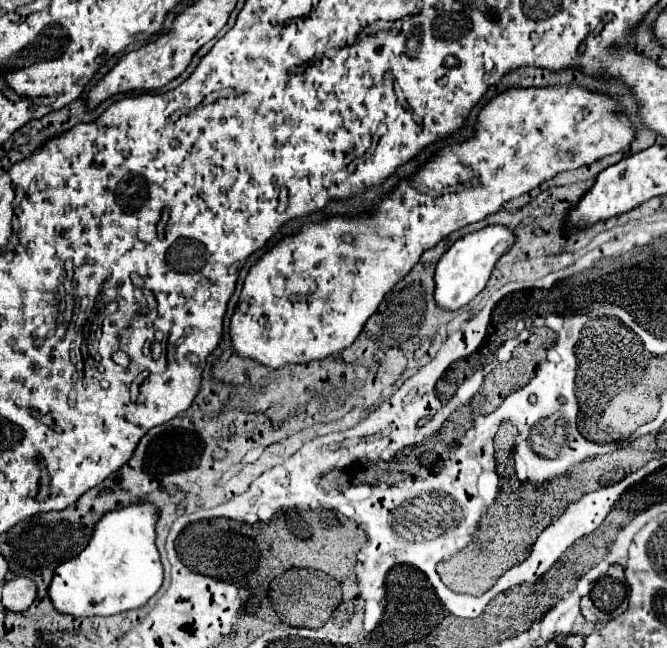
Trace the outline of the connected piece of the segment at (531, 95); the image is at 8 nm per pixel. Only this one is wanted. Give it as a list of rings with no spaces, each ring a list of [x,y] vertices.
[[[576,85],[510,89],[494,97],[478,115],[476,135],[472,139],[438,151],[412,181],[404,181],[404,189],[396,189],[384,197],[374,215],[354,219],[332,217],[324,223],[302,225],[296,235],[282,239],[264,253],[262,259],[250,267],[238,307],[230,319],[232,347],[240,357],[272,369],[318,361],[342,351],[352,345],[382,297],[416,265],[414,261],[420,259],[424,249],[430,249],[452,231],[496,213],[506,201],[528,193],[542,181],[624,149],[632,139],[630,121],[616,101]]]

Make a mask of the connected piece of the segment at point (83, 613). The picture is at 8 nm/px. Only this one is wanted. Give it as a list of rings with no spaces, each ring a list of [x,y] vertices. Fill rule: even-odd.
[[[132,505],[106,513],[88,547],[54,571],[48,587],[54,609],[72,617],[108,617],[144,607],[164,581],[160,555],[154,545],[154,523],[156,509],[152,505]]]

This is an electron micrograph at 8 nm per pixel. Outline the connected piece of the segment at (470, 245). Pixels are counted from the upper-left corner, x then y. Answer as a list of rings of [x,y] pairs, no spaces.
[[[488,225],[482,231],[474,231],[458,239],[438,261],[436,265],[436,289],[434,289],[434,301],[440,309],[446,311],[458,311],[464,305],[468,305],[488,283],[488,277],[498,261],[512,245],[512,231],[502,225]]]

